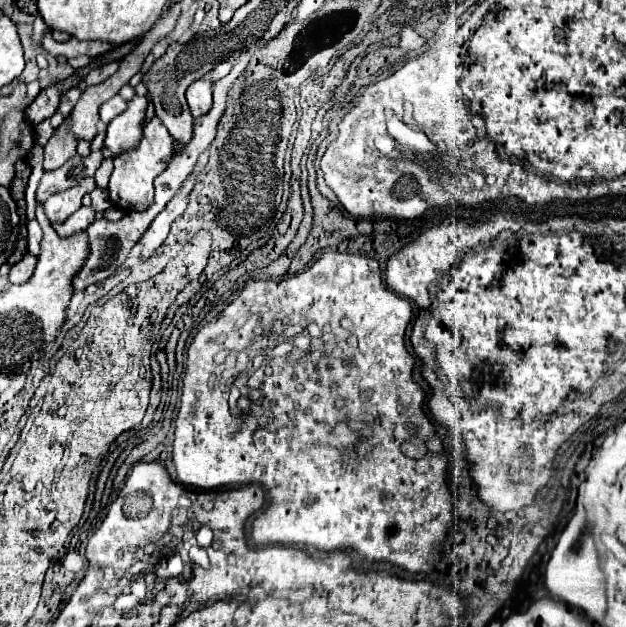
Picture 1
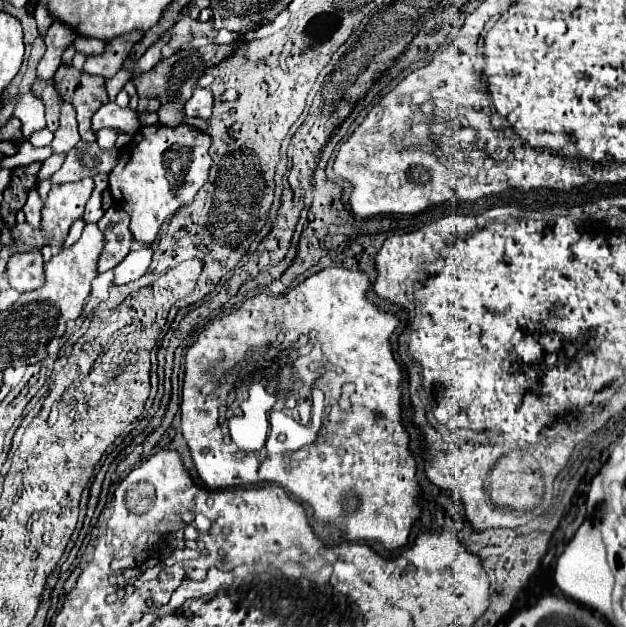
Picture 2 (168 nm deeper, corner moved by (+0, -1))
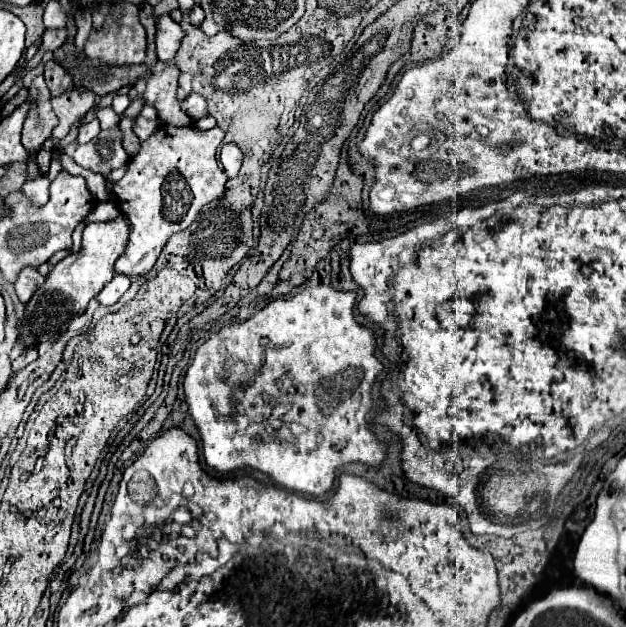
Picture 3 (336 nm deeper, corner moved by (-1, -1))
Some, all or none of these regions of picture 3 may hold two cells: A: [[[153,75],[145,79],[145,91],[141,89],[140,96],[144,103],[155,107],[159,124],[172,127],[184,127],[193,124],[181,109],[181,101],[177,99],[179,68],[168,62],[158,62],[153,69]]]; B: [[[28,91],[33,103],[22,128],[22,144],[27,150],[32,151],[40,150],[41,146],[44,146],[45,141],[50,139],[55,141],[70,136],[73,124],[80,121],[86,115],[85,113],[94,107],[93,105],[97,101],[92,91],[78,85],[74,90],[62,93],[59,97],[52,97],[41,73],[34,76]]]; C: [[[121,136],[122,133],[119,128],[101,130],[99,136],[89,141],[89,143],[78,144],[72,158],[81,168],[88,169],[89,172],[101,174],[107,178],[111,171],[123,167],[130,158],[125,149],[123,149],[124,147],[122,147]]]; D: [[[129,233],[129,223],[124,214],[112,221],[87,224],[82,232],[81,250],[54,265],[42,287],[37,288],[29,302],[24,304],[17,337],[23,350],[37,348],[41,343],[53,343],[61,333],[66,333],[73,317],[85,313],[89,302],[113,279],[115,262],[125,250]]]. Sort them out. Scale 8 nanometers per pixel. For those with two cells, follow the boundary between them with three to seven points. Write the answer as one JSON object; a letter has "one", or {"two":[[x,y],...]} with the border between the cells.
{"A":"one","B":{"two":[[52,97],[50,103],[52,111],[58,118],[58,122],[51,131],[51,138]]},"C":"one","D":"one"}

